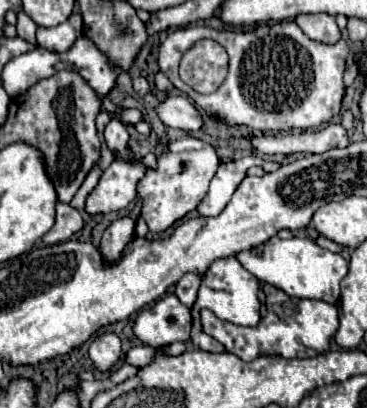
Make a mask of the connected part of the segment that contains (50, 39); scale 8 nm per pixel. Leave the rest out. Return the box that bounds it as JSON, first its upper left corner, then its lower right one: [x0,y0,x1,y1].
[36,18,82,52]

